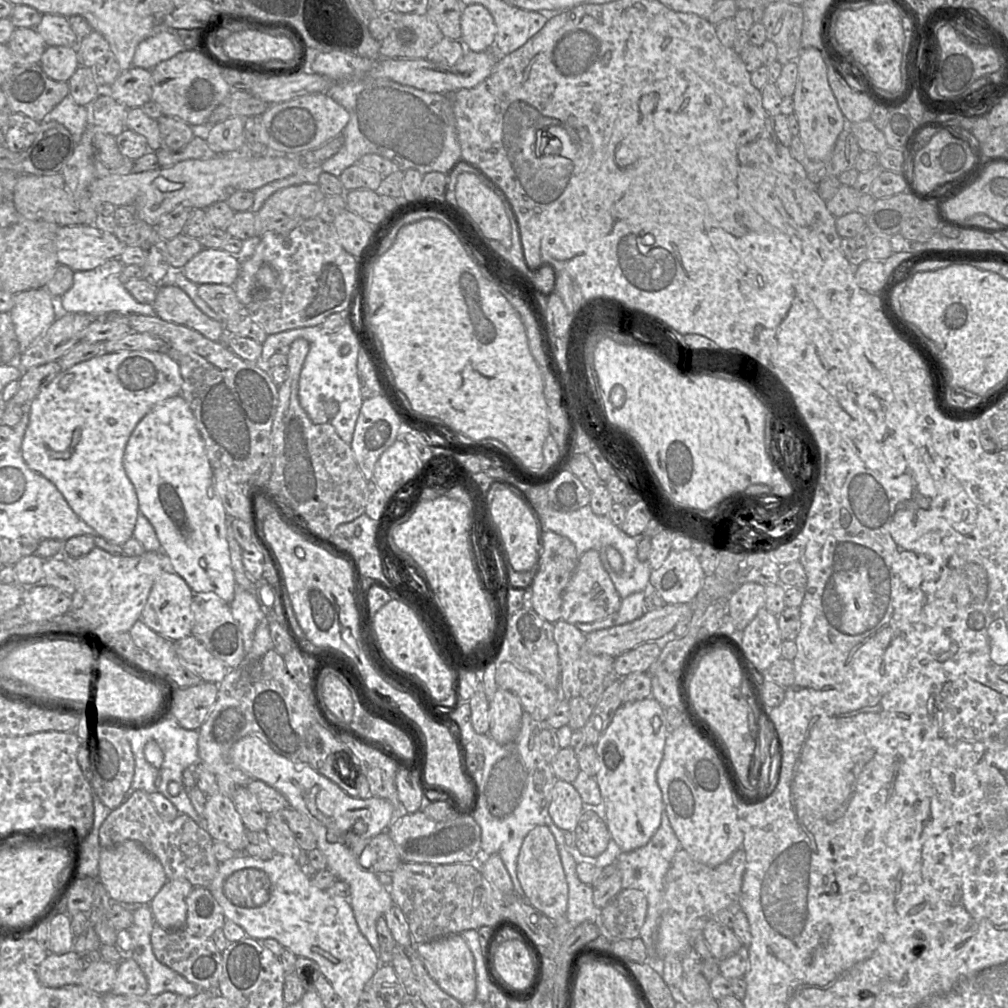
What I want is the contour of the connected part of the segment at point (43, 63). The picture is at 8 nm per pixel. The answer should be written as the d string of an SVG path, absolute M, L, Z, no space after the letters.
M48 46L39 64L52 80L67 82L79 67L78 53L72 47Z

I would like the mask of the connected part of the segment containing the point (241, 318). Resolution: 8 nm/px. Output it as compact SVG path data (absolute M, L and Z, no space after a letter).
M202 284L198 294L221 318L226 333L265 342L268 334L246 314L246 306L238 299L233 285Z

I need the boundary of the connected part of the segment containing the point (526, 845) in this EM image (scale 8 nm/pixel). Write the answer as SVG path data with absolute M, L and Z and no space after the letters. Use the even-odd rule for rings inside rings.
M536 826L524 838L517 858L516 876L522 888L522 897L533 907L551 919L565 916L568 883L557 842L548 827Z

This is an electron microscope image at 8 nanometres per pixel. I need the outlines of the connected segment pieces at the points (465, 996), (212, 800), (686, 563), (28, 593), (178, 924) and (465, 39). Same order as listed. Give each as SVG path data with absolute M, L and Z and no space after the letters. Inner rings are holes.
M462 934L448 935L415 945L415 948L429 975L443 991L463 1004L471 1003L475 1000L477 991L475 958Z
M222 794L207 796L201 826L214 841L224 842L237 853L243 853L247 829L231 797Z
M691 550L671 551L663 564L651 571L649 584L666 604L691 603L705 577L698 557Z
M40 583L24 587L22 601L31 622L48 622L66 615L71 607L71 596L54 588Z
M168 880L149 904L155 924L166 929L185 928L186 898L193 888L187 880Z
M481 4L463 8L461 14L461 41L467 50L488 51L495 39L496 25L490 11Z

